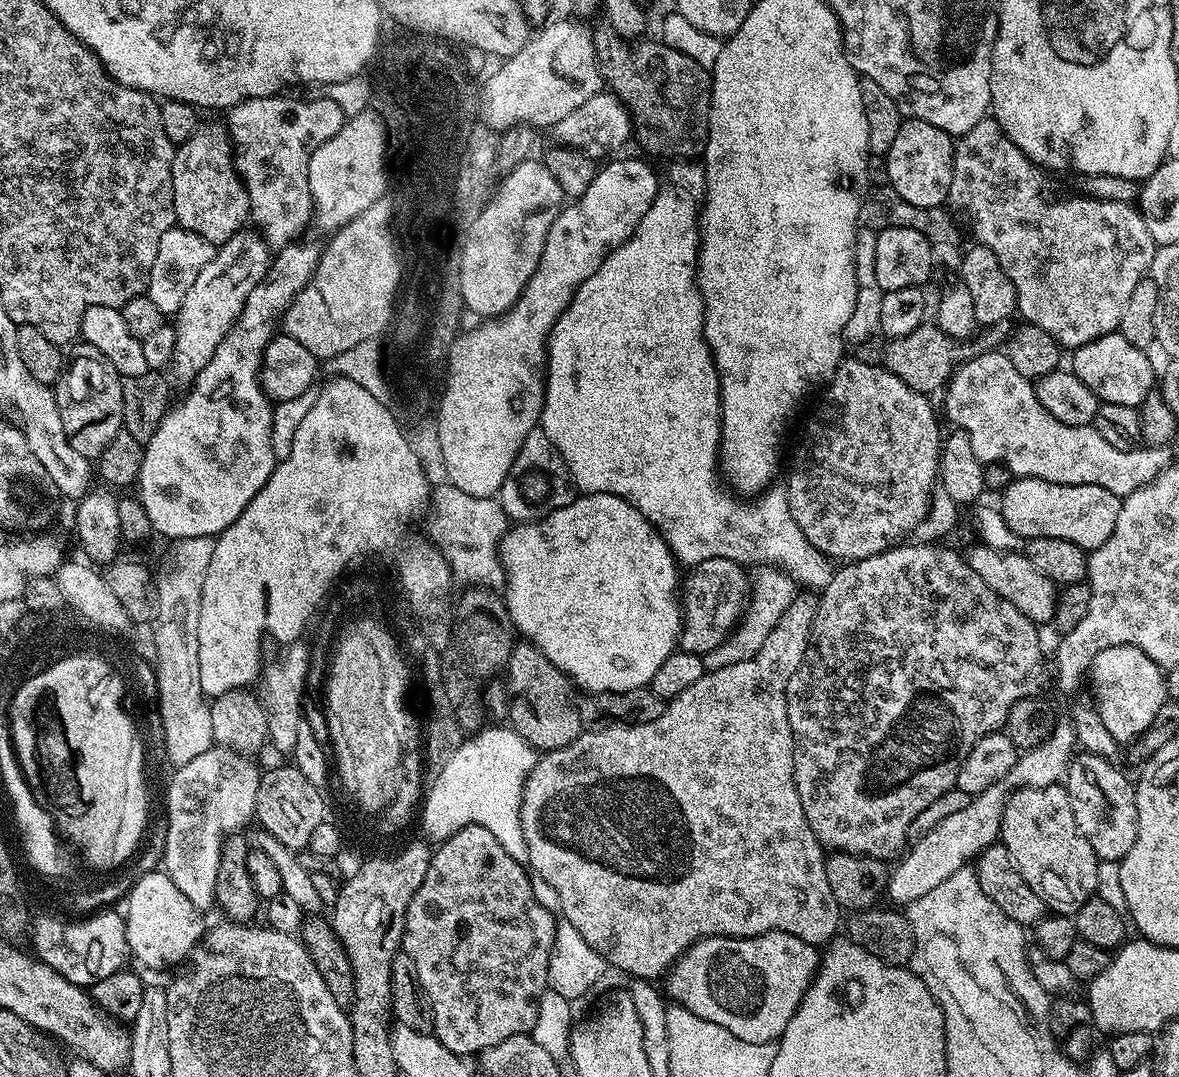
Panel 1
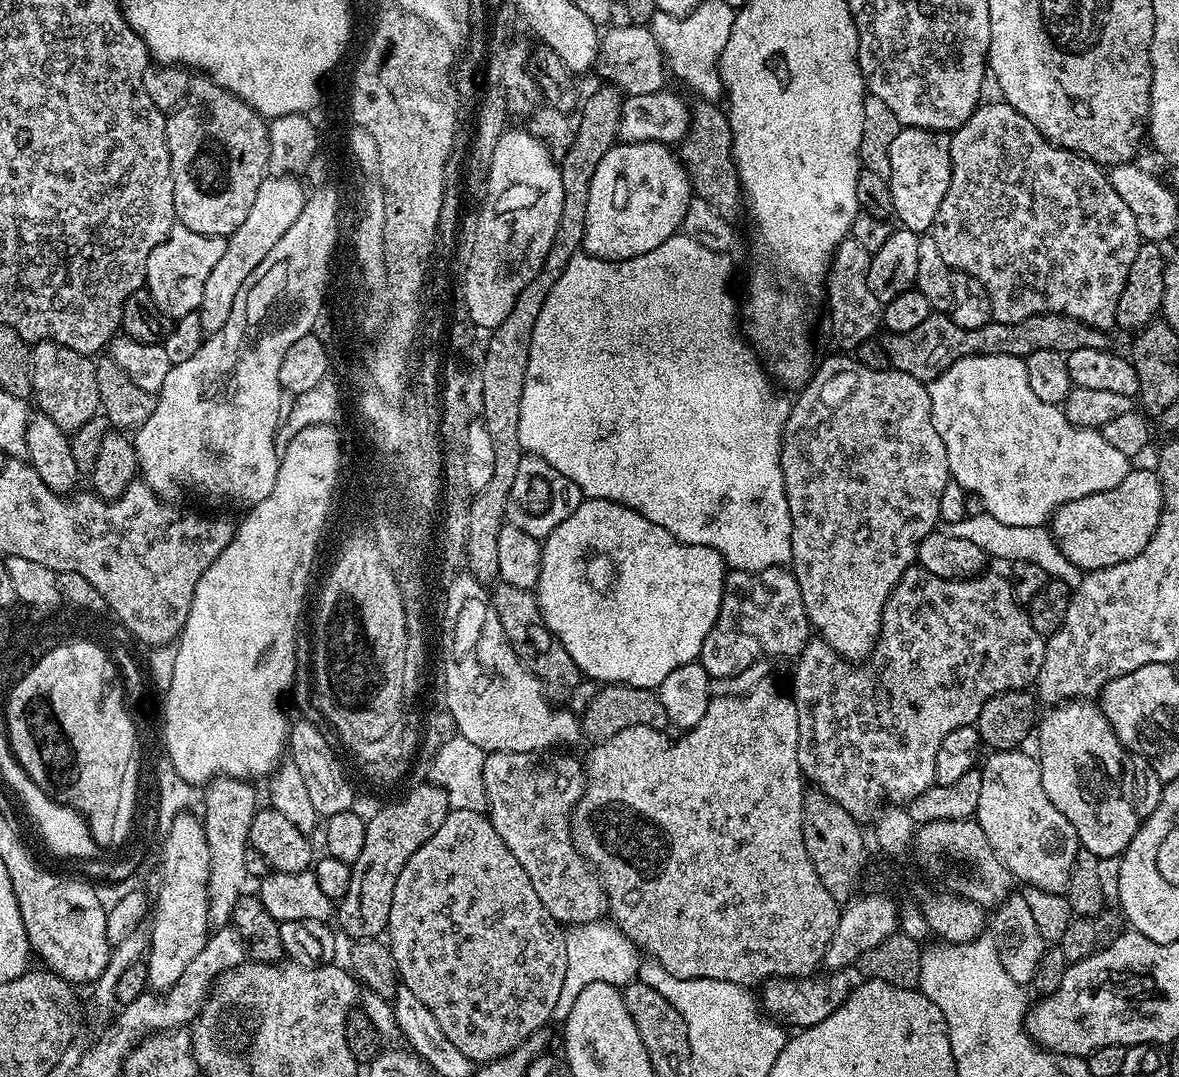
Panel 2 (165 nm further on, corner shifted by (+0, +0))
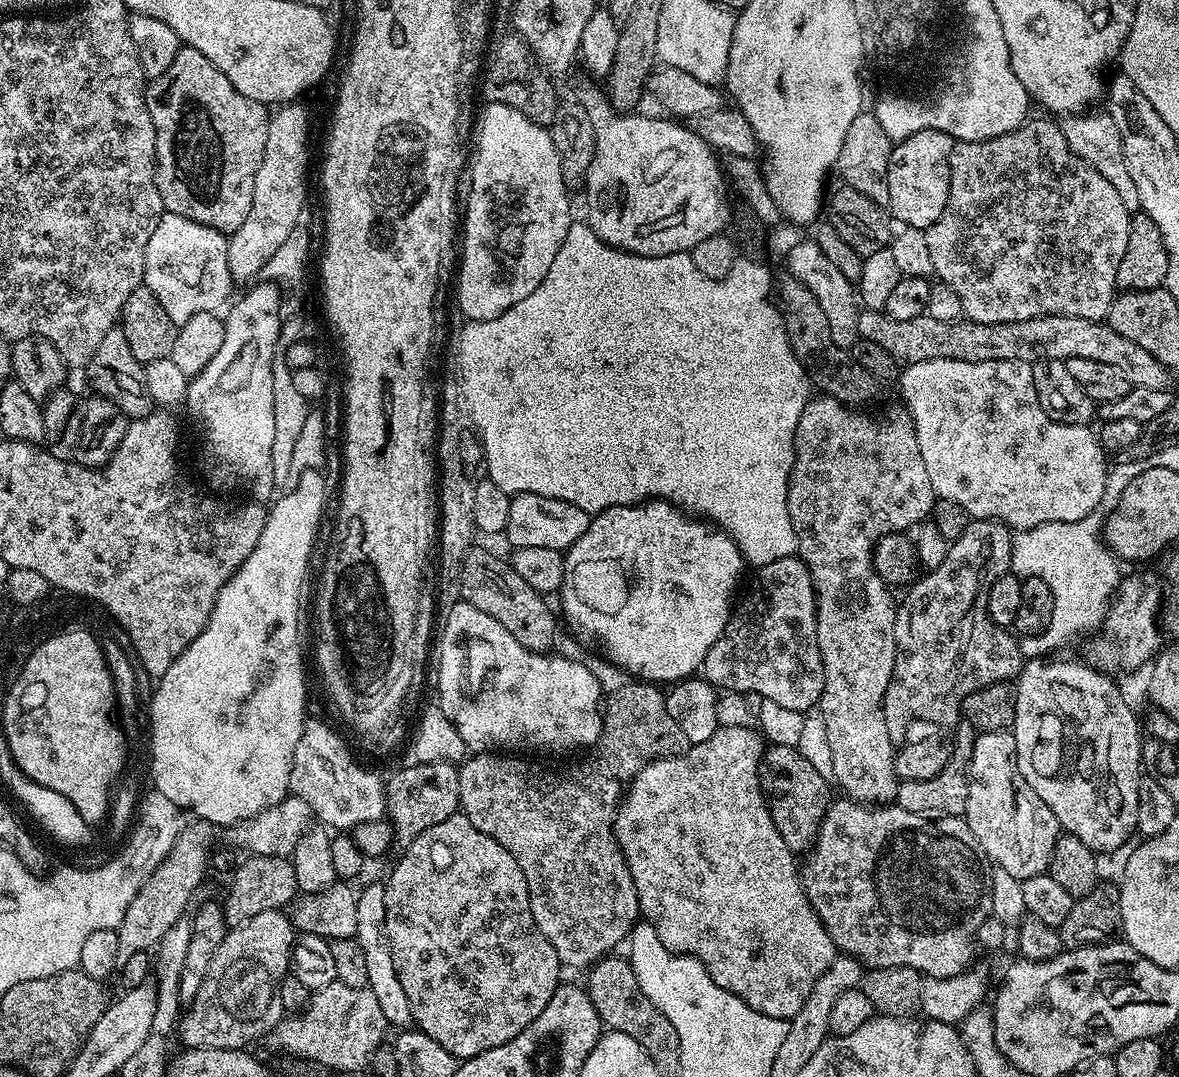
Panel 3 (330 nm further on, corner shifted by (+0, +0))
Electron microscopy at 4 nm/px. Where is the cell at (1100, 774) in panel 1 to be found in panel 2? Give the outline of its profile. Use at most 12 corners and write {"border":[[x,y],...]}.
{"border":[[1099,703],[1038,720],[1046,798],[1083,851],[1138,827],[1126,749]]}

